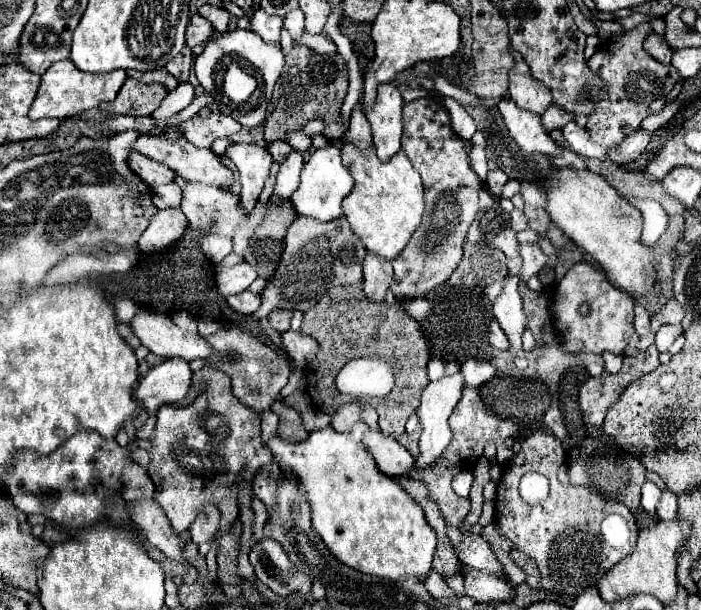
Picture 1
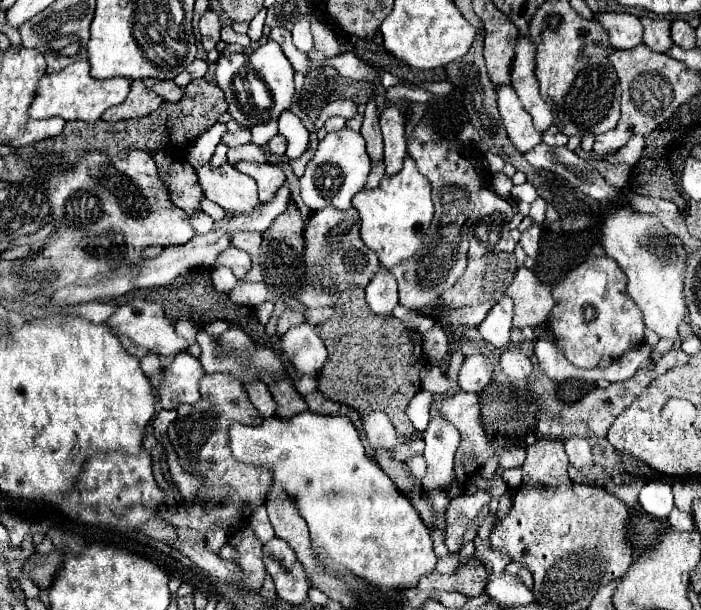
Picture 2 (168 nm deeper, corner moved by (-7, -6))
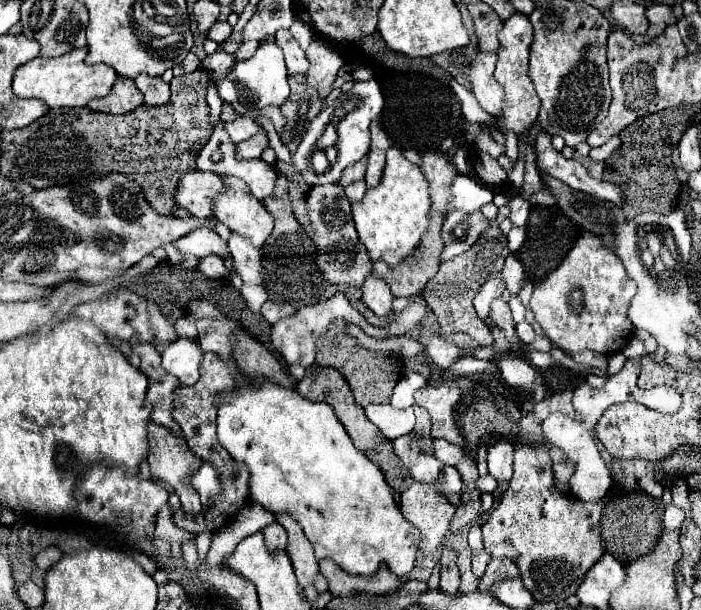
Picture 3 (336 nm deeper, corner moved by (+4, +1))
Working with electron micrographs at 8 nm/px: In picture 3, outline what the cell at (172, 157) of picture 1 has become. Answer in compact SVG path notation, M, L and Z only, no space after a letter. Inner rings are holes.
M223 177L225 191L215 199L215 217L231 231L249 239L257 249L273 231L273 215L259 199L249 193L245 181L237 177Z

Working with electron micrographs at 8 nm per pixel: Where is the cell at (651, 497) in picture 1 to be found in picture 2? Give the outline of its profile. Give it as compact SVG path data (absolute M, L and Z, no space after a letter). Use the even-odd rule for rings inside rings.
M646 482L640 490L640 504L646 512L656 514L656 518L666 518L674 508L674 498L670 484L666 482Z

